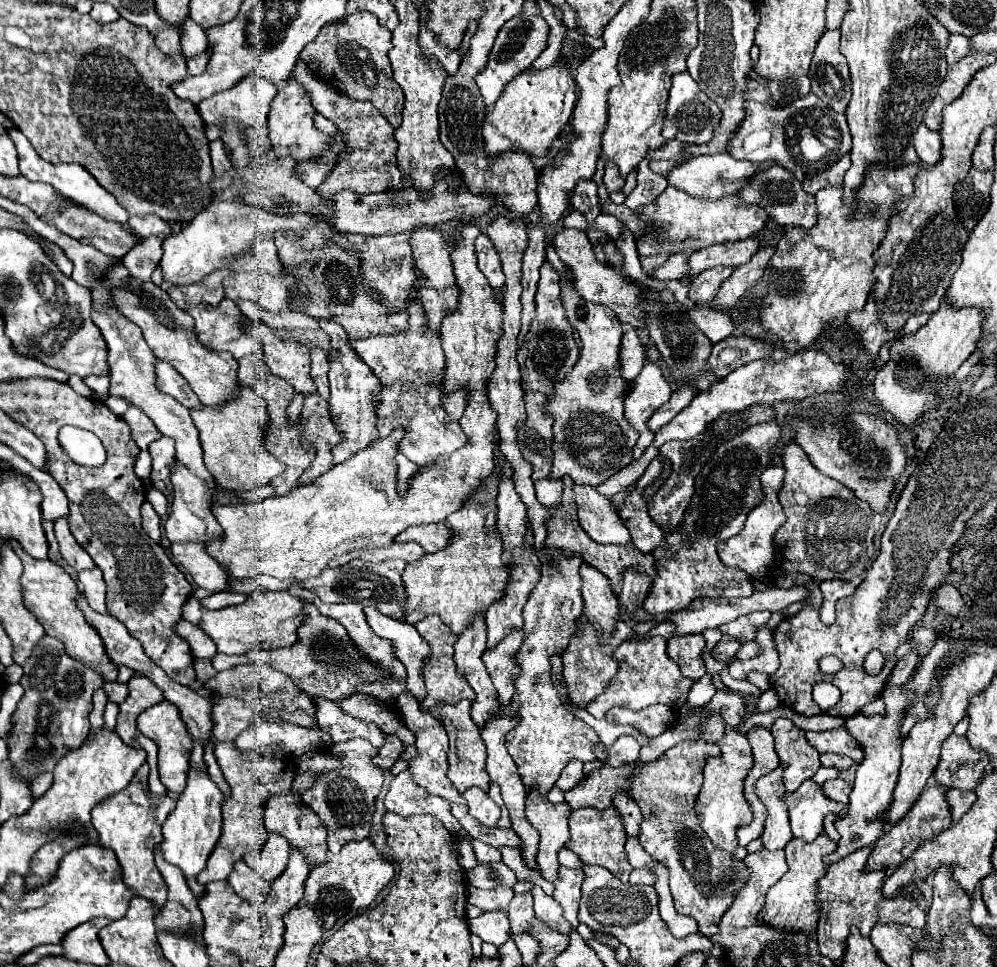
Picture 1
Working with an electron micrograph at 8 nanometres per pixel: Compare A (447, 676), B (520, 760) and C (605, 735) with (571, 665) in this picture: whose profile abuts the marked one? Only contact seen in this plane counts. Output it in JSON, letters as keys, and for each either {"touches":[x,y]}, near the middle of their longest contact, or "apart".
{"A":"apart","B":{"touches":[567,644]},"C":{"touches":[574,704]}}

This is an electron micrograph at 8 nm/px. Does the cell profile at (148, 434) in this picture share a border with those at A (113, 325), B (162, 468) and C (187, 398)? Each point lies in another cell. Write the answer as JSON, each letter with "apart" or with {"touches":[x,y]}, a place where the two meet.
{"A":{"touches":[148,418]},"B":{"touches":[153,442]},"C":"apart"}

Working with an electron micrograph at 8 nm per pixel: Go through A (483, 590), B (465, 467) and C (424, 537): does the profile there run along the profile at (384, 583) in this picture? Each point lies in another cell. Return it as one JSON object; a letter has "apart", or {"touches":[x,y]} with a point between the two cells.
{"A":{"touches":[407,599]},"B":{"touches":[310,577]},"C":"apart"}

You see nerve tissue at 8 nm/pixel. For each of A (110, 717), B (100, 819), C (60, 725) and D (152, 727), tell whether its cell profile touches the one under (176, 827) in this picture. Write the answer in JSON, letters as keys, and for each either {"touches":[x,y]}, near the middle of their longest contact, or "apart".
{"A":"apart","B":{"touches":[164,821]},"C":"apart","D":{"touches":[185,784]}}

